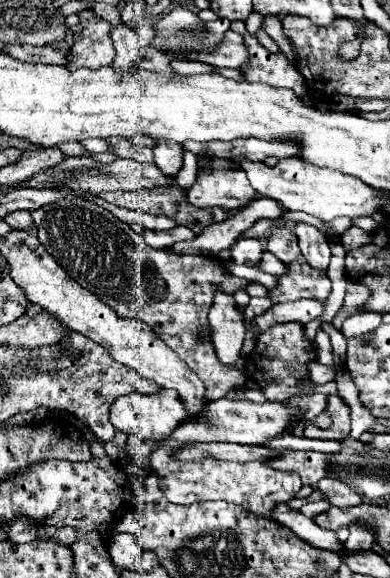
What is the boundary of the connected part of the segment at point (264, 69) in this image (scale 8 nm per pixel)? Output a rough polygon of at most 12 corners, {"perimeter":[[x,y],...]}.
{"perimeter":[[245,22],[230,29],[244,37],[248,63],[240,69],[246,81],[288,87],[308,93],[304,77],[284,53],[270,53]]}

